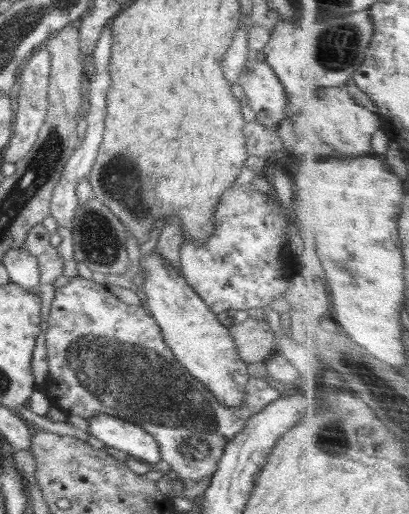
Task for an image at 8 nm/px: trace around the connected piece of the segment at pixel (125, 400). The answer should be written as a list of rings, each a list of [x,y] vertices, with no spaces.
[[[77,275],[68,284],[56,288],[47,325],[44,345],[48,376],[42,385],[42,393],[50,403],[69,415],[79,415],[84,419],[103,413],[139,425],[158,442],[161,459],[170,465],[172,475],[182,479],[198,482],[202,477],[212,476],[226,444],[242,431],[248,418],[288,390],[268,381],[265,376],[251,377],[245,385],[246,401],[239,408],[226,407],[178,363],[163,340],[160,326],[144,305],[124,304],[106,286]]]

